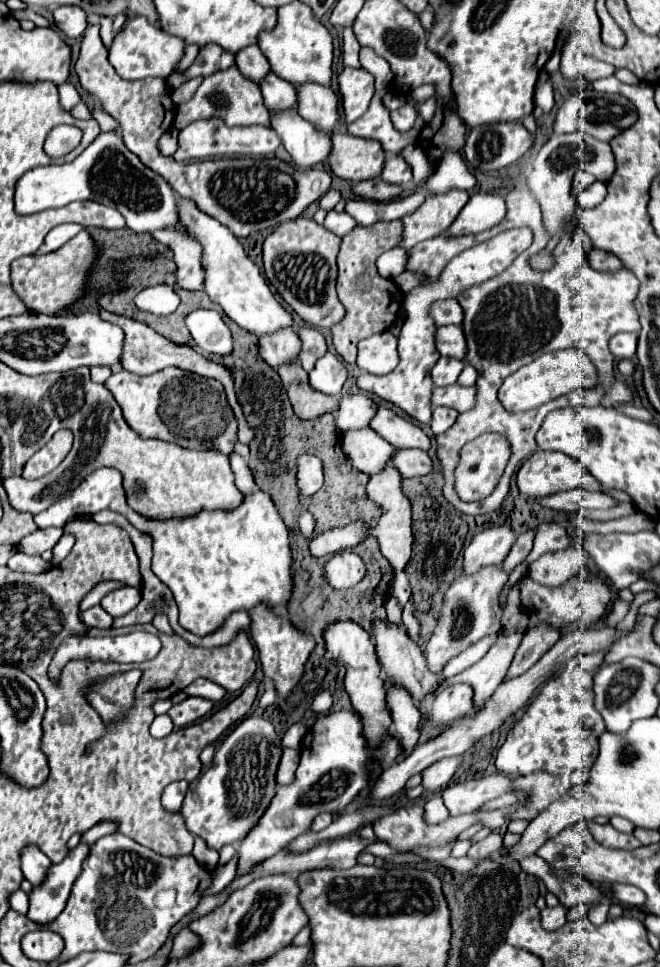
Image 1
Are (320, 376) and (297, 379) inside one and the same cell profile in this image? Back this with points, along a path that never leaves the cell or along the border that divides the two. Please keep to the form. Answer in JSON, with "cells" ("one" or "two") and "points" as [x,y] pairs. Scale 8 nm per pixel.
{"cells":"two","points":[[309,373],[310,386],[313,386],[316,390],[319,390],[324,394],[339,397]]}

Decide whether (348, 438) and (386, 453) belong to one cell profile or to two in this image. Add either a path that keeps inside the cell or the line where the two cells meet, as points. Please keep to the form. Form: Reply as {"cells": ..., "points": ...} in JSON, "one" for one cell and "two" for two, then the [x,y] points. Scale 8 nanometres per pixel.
{"cells":"one","points":[[367,445]]}

